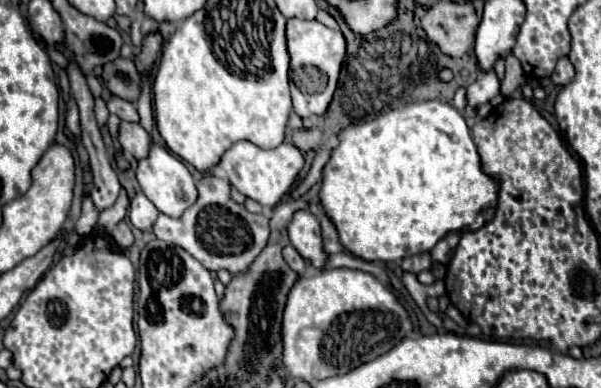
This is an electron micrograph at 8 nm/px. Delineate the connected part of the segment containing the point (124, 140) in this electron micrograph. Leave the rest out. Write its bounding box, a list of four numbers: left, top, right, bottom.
[117,121,151,159]

